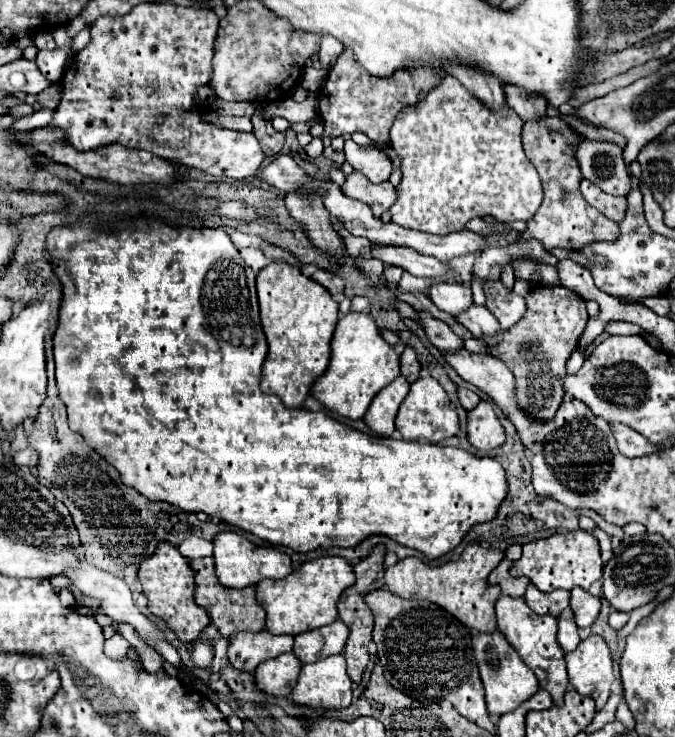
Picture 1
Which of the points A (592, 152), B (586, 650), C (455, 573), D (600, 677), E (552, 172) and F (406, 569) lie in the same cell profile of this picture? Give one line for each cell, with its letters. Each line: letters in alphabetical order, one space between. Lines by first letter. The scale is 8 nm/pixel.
A
B D
C F
E

